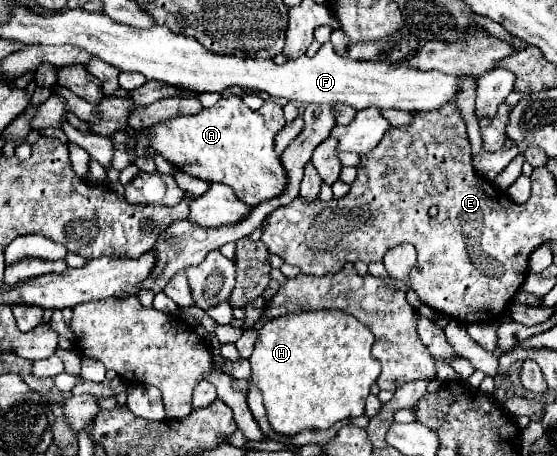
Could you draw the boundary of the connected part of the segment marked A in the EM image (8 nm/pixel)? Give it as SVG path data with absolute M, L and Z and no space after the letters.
M228 97L220 99L214 107L202 109L198 115L180 115L176 119L170 119L166 123L154 125L150 129L152 143L148 149L148 155L152 157L154 151L162 153L170 163L174 163L180 171L214 183L224 183L234 189L236 197L250 207L260 205L262 201L270 201L274 197L280 197L286 189L286 169L280 161L280 155L274 151L274 137L276 133L286 125L282 107L268 101L258 111L252 111L246 107L246 103L240 97Z

